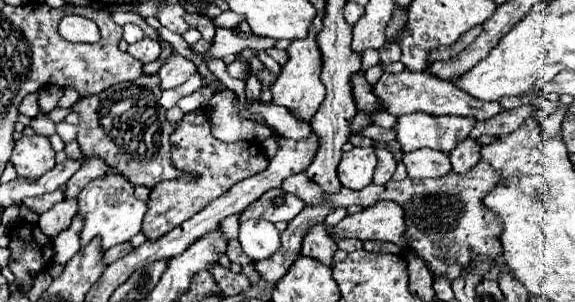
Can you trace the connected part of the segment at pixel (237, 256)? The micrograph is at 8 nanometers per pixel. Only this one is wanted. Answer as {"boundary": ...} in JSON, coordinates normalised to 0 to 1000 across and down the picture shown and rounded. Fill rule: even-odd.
{"boundary":[[[403,788],[403,795],[397,801],[397,828],[393,828],[393,841],[397,841],[400,868],[414,868],[417,881],[435,874],[435,854],[424,841],[424,828],[417,821],[417,801],[414,801],[410,788]]]}

